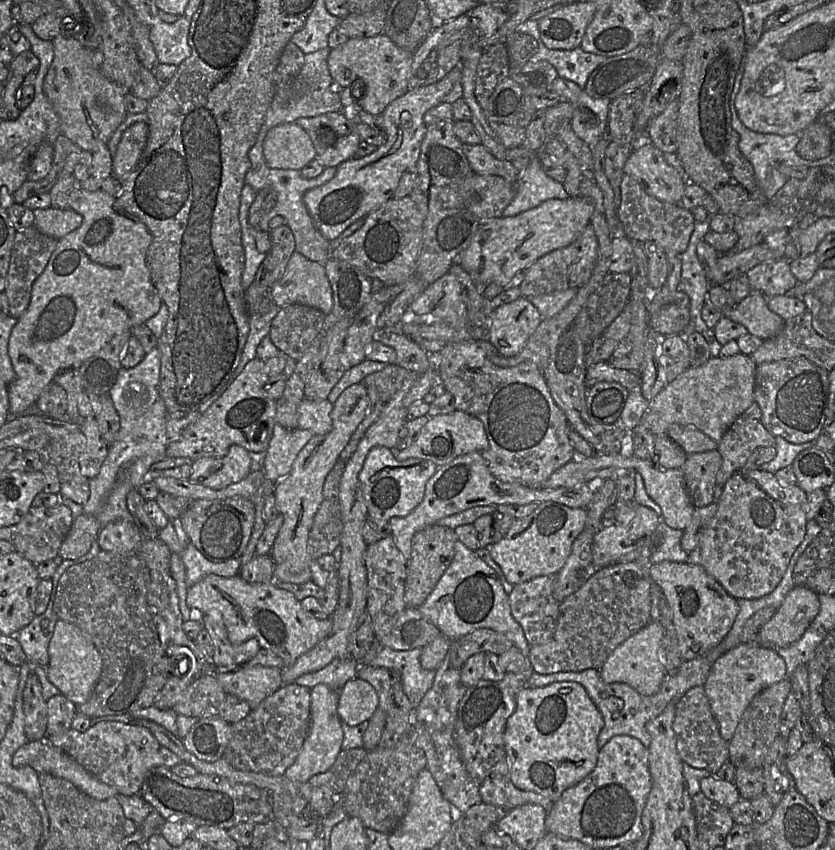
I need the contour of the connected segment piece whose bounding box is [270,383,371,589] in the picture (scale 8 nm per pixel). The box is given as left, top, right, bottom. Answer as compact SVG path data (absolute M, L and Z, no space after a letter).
M362 383L354 384L345 389L331 411L332 430L325 435L313 435L302 448L293 463L290 473L276 483L274 496L276 508L283 516L283 524L274 541L270 556L275 564L288 562L295 571L309 568L311 581L325 589L330 572L323 570L308 552L308 537L314 517L323 500L325 479L349 442L358 425L363 421L371 405L366 387Z

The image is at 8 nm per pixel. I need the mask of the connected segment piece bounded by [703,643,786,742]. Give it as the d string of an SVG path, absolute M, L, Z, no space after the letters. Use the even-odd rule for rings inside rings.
M756 643L735 646L713 664L703 687L721 737L729 742L752 699L763 689L786 679L785 661L774 649Z

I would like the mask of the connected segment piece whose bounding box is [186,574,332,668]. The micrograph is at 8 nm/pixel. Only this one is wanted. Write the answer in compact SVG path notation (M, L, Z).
M240 575L205 576L188 588L186 603L201 614L221 615L232 644L257 639L261 648L283 659L285 668L292 666L298 657L326 637L332 627L331 618L317 619L302 607L301 601L292 592L278 588L273 583L249 583Z

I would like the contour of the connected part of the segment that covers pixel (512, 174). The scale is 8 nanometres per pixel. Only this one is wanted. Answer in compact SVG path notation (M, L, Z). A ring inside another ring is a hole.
M463 144L463 152L475 173L496 175L509 182L517 183L520 171L509 161L497 159L485 146Z

